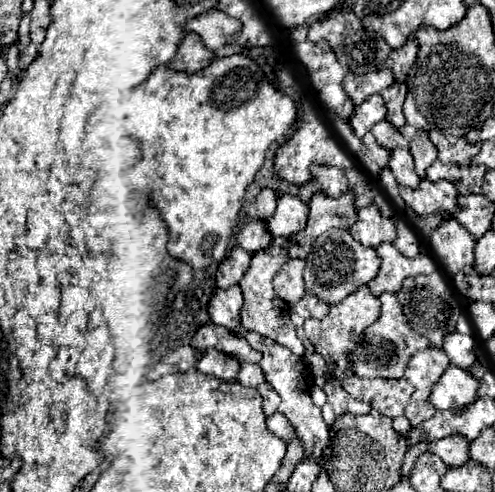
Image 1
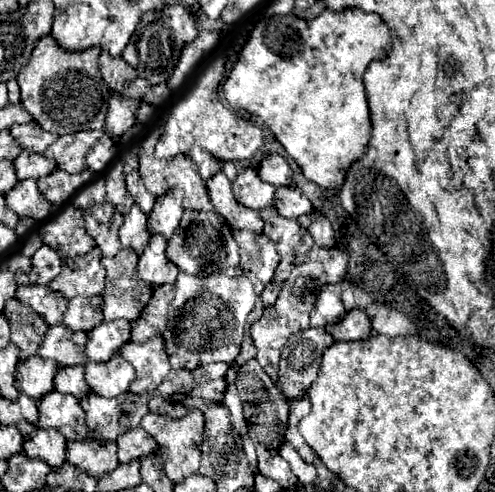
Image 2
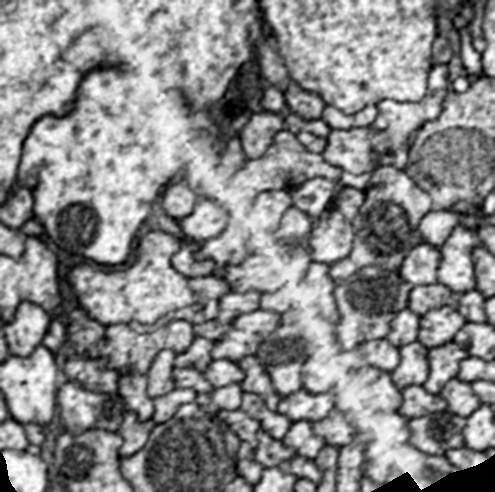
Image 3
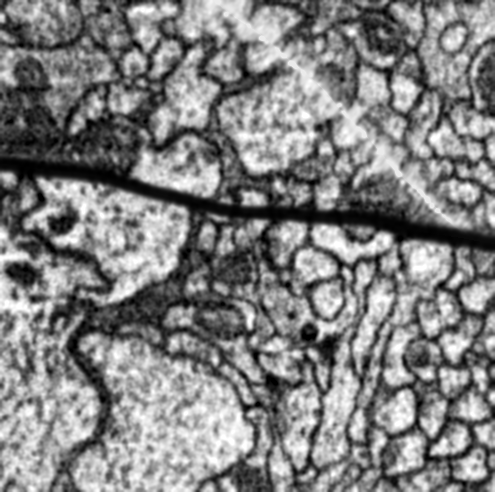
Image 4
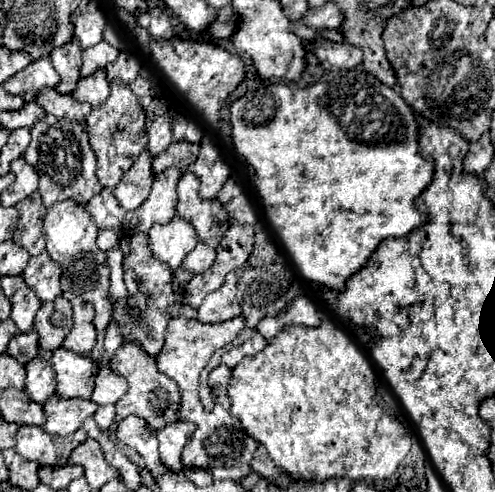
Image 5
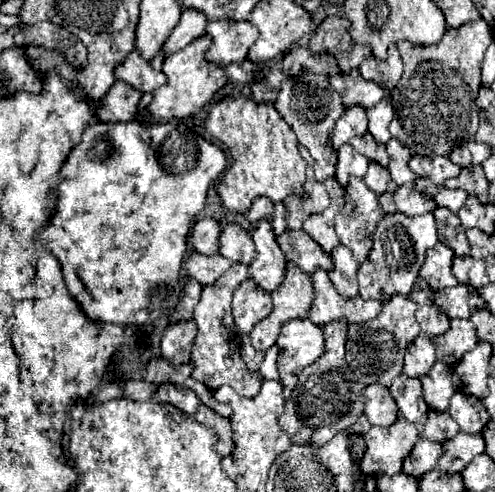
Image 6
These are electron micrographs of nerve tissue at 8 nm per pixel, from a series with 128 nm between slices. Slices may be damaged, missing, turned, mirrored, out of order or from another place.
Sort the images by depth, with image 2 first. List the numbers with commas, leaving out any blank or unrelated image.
2, 1, 3, 6, 5, 4

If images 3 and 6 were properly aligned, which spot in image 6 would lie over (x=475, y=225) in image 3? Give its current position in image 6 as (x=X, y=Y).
(x=373, y=478)

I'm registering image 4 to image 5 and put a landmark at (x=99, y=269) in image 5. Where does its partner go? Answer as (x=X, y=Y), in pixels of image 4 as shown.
(x=387, y=308)

